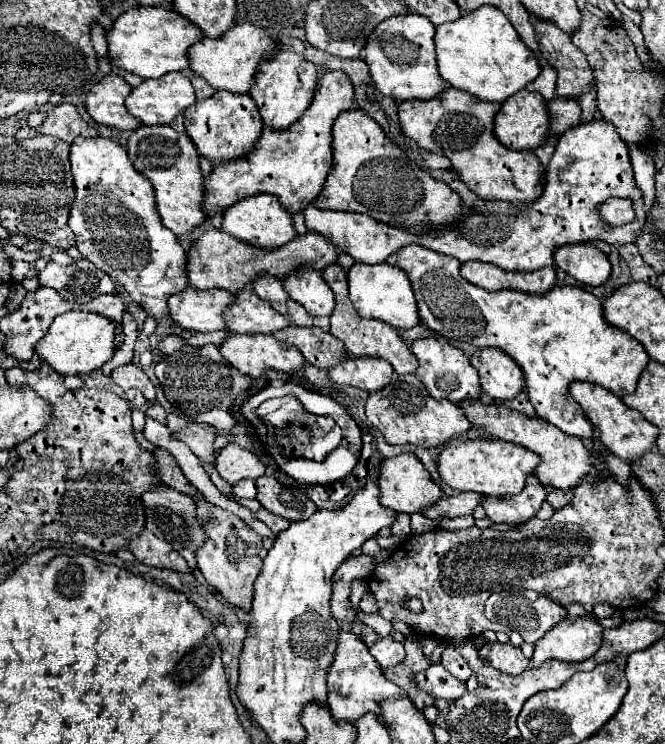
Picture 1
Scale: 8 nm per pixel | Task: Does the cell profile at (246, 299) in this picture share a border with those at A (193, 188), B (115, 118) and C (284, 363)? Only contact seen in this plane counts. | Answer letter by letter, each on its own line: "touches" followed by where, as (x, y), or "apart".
A: apart
B: apart
C: touches (249, 333)

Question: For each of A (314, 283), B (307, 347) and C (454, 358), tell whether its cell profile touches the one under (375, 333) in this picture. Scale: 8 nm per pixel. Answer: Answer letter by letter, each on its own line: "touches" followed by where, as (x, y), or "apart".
A: touches (331, 290)
B: touches (340, 341)
C: touches (415, 356)

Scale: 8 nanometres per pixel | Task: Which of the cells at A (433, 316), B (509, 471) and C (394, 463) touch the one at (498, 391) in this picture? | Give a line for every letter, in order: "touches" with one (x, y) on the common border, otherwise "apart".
A: touches (511, 358)
B: apart
C: apart

